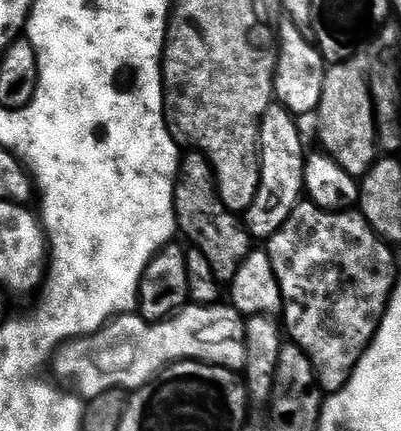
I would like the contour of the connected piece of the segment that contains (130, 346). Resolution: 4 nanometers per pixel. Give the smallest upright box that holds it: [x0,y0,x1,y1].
[53,303,247,399]

